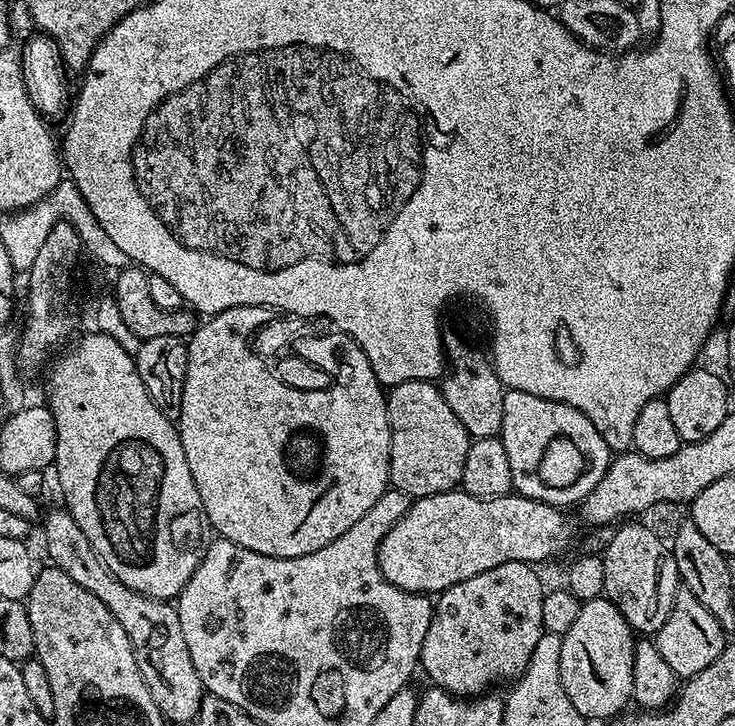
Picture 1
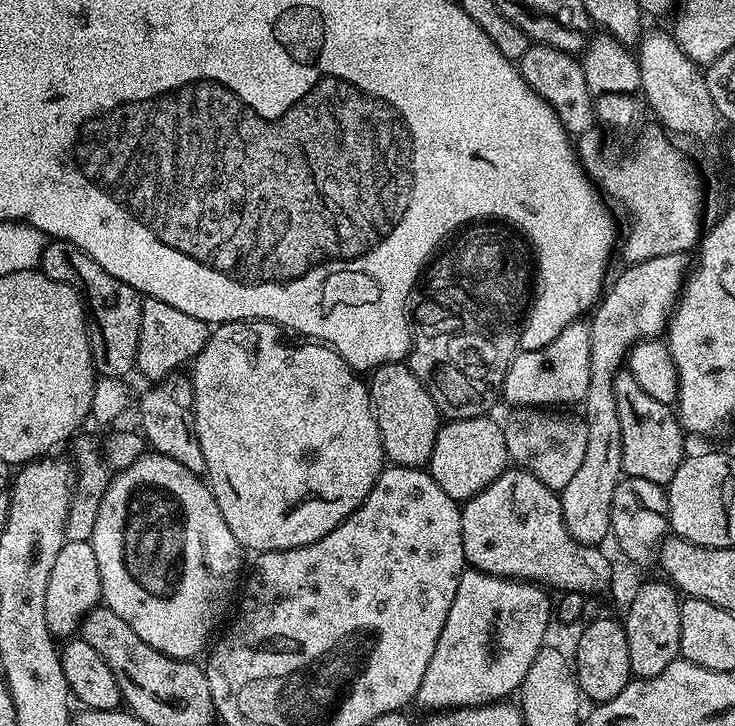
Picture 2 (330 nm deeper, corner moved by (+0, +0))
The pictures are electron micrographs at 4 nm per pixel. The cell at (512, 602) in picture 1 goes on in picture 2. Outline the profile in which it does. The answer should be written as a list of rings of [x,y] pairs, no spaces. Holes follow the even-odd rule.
[[[509,467],[486,490],[463,501],[462,550],[475,571],[527,580],[564,592],[600,594],[612,584],[612,564],[596,546],[579,544],[566,530],[560,497],[524,468]]]

